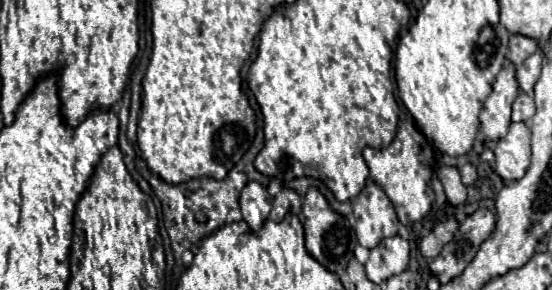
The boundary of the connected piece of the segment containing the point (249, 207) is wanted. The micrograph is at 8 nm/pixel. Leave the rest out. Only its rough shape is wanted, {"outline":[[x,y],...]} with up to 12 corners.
{"outline":[[258,181],[240,193],[244,221],[258,231],[270,209],[270,193]]}

